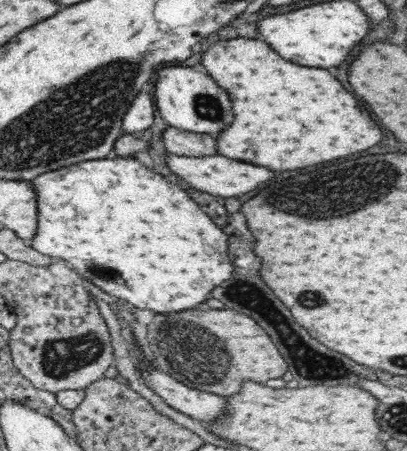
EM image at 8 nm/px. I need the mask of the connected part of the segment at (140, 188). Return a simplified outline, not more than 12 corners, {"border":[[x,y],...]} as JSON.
{"border":[[140,161],[31,180],[32,249],[155,313],[234,274],[228,236]]}

